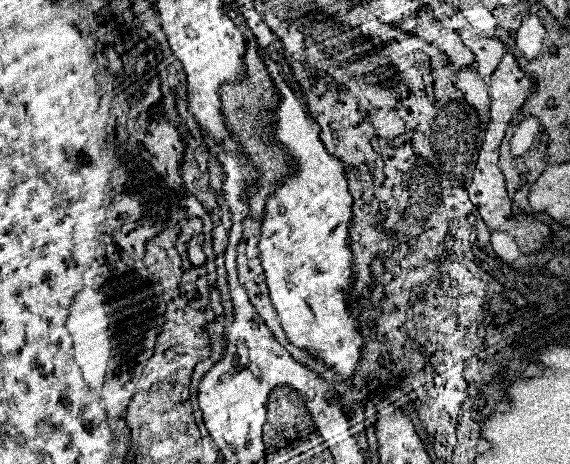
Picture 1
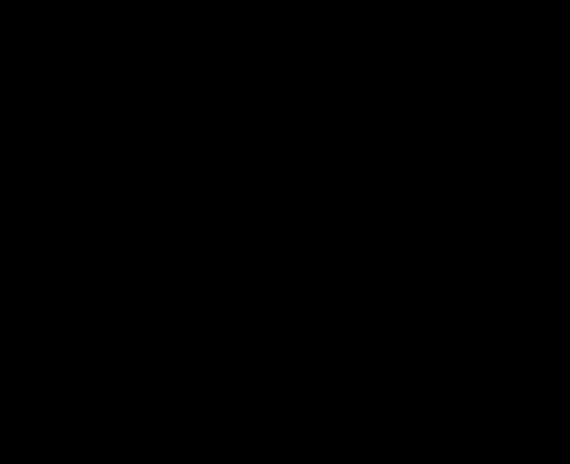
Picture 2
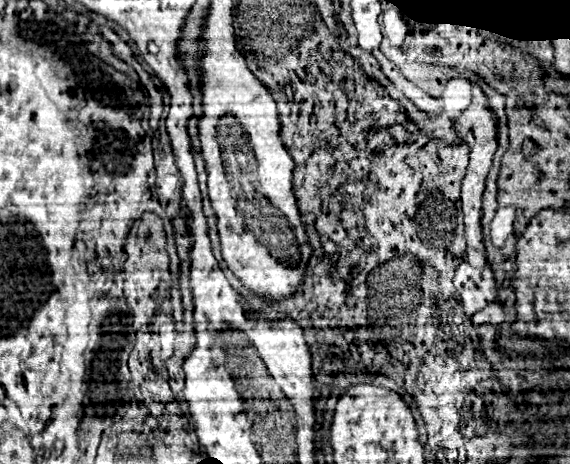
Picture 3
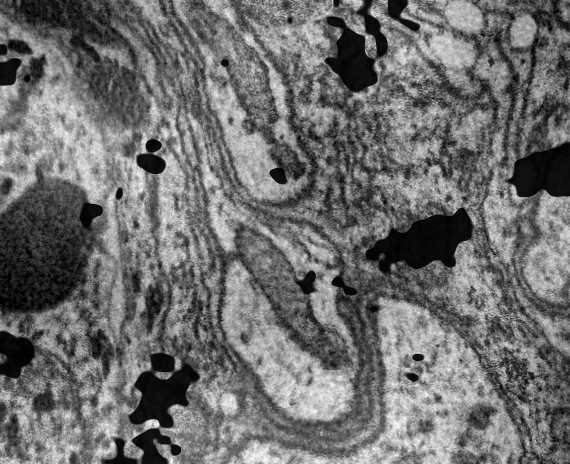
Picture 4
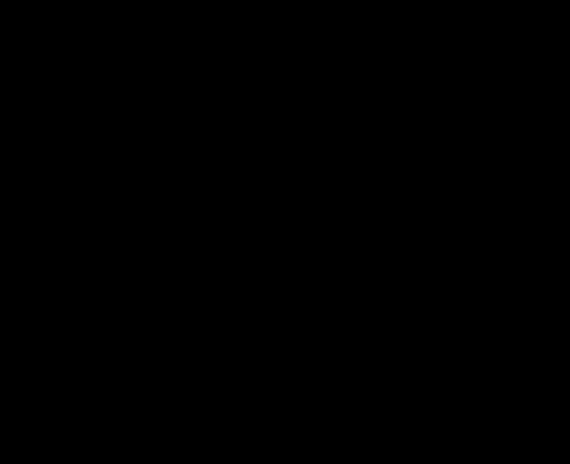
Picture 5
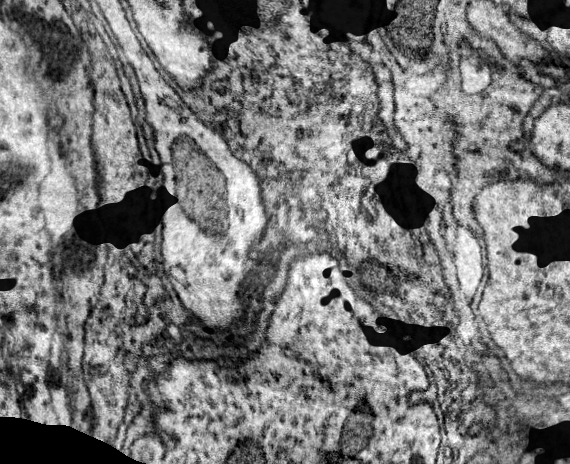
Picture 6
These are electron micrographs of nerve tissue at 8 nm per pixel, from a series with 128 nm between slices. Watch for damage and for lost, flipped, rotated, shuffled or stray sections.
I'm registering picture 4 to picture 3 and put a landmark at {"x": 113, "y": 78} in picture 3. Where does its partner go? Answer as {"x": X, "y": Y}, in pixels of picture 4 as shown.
{"x": 128, "y": 36}

